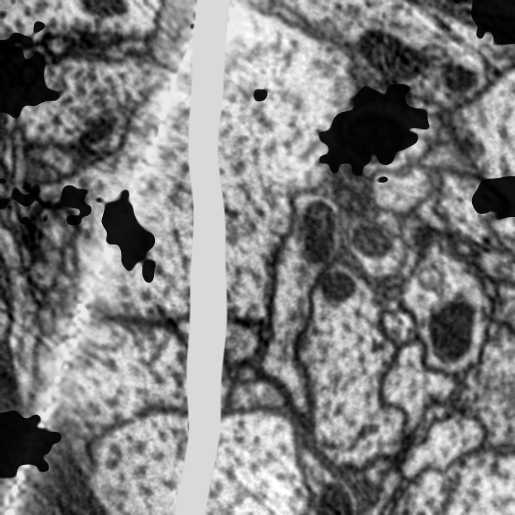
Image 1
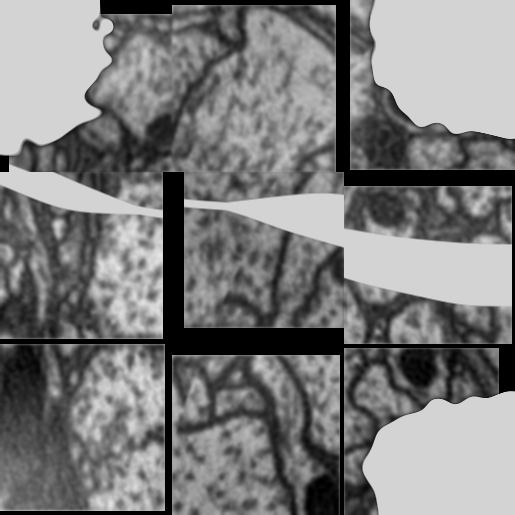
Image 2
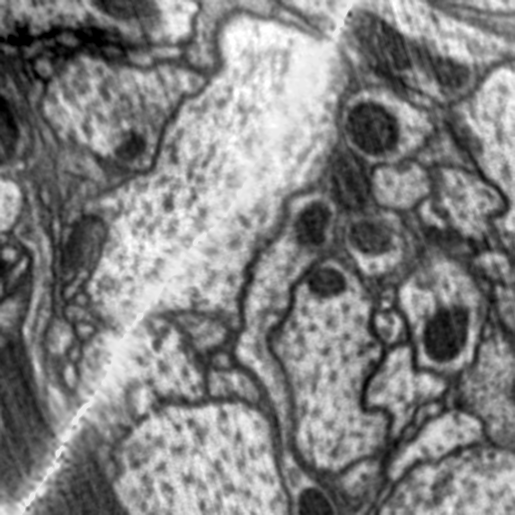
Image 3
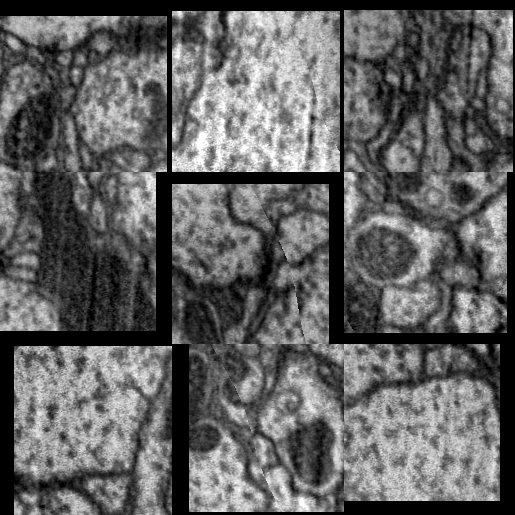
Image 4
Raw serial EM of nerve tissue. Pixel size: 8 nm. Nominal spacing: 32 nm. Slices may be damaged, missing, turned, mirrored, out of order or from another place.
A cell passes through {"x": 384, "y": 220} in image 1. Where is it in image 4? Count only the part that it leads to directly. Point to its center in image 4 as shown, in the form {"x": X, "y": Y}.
{"x": 248, "y": 345}

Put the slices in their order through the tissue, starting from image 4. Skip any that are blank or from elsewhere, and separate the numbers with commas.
4, 1, 3, 2

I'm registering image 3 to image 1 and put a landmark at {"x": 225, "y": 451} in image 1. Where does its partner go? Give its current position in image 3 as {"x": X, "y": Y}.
{"x": 211, "y": 441}

